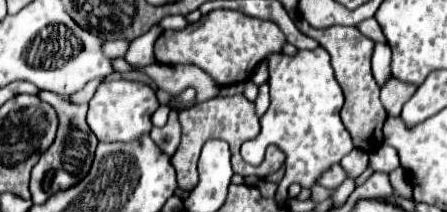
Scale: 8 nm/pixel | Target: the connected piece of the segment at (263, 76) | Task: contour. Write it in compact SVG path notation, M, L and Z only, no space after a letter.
M263 61L263 63L255 69L255 73L251 75L251 81L253 81L255 85L263 85L263 83L269 81L269 65L267 65L267 61Z

